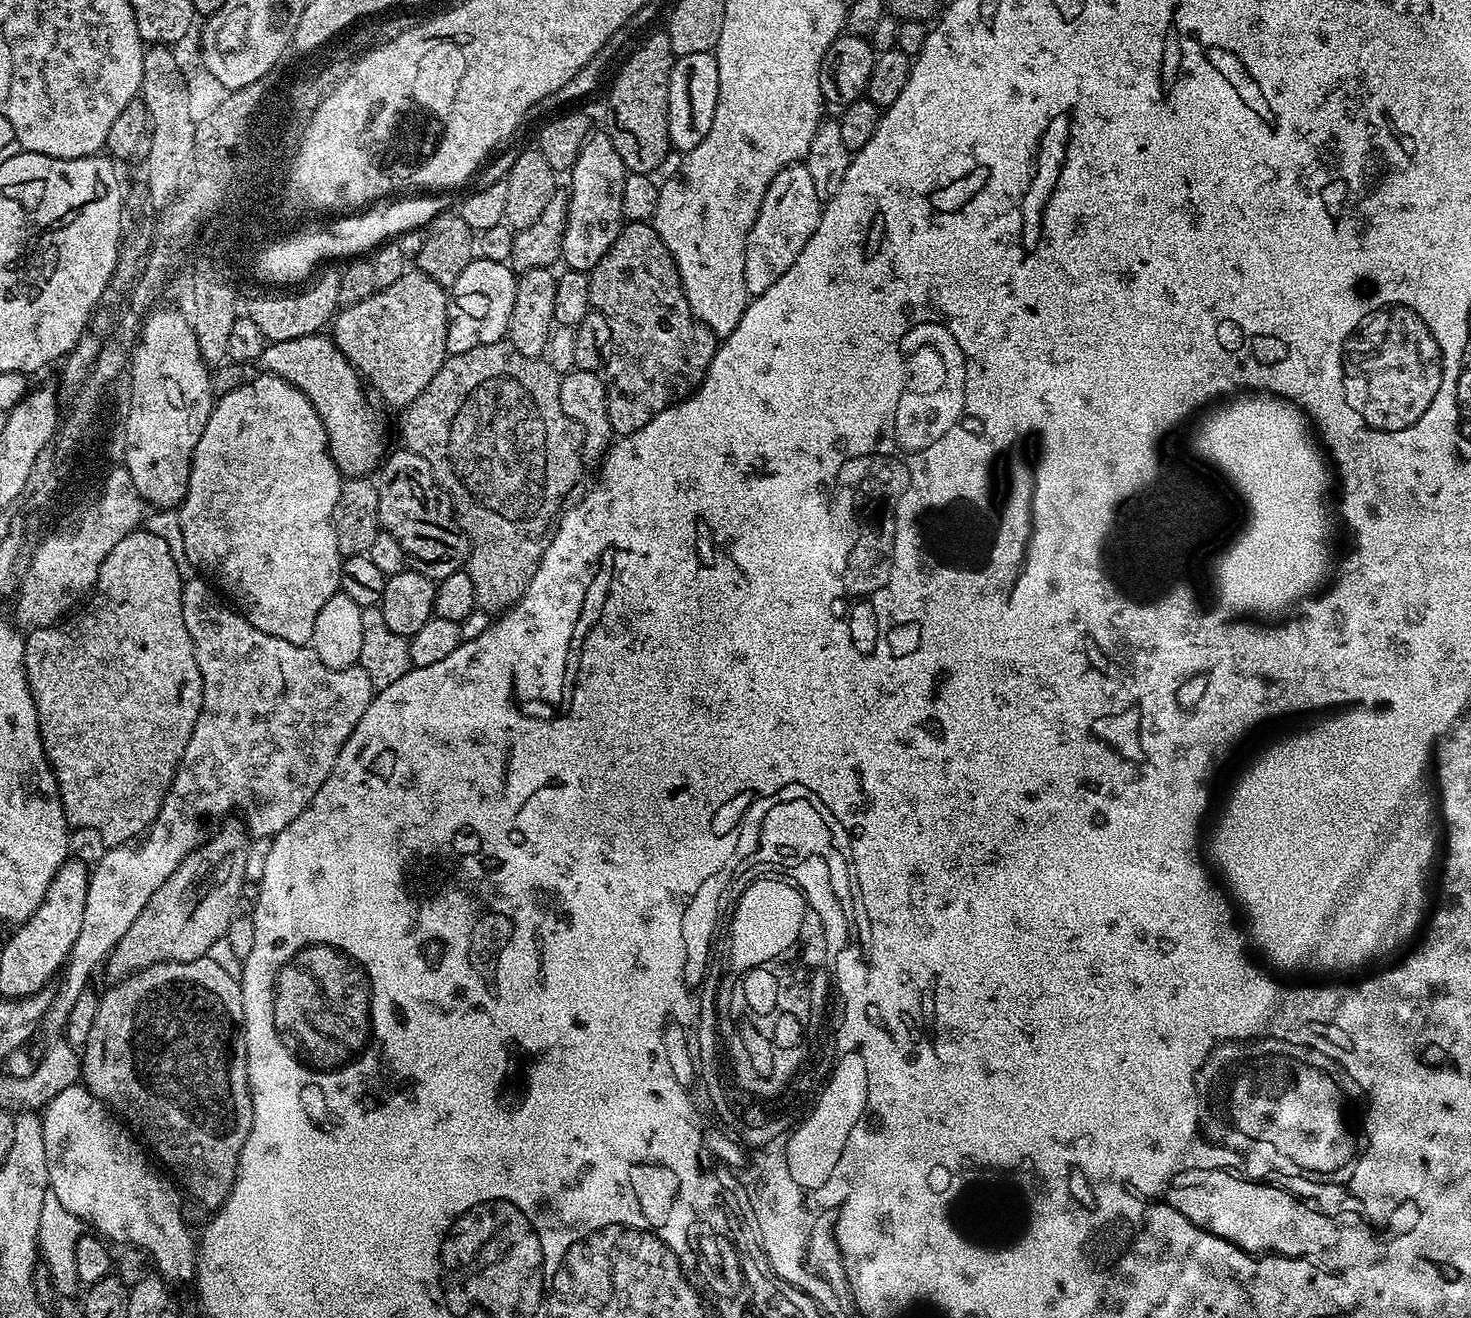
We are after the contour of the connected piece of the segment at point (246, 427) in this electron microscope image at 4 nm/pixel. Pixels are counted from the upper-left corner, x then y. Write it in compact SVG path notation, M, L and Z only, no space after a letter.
M260 374L257 380L252 380L249 384L248 381L241 382L234 390L230 390L215 401L210 418L206 422L206 430L202 430L202 438L198 438L198 446L194 446L188 489L178 508L182 540L185 542L189 565L193 569L197 568L200 571L197 573L207 577L221 593L227 594L231 603L248 619L250 626L258 626L262 634L282 638L282 642L311 645L318 612L332 595L340 591L342 557L331 519L338 506L341 483L340 471L337 470L336 463L328 453L328 434L322 424L322 418L314 410L308 396L290 382L271 374Z

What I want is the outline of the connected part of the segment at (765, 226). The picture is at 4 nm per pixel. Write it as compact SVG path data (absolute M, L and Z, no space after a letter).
M804 162L788 164L773 178L766 194L762 198L762 206L758 210L758 218L746 238L746 290L749 297L761 296L802 254L802 246L810 242L810 234L820 221L822 201L814 190L813 179Z

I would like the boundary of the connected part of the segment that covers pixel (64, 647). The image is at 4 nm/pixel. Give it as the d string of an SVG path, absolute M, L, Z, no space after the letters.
M145 530L132 531L107 554L98 570L92 601L88 609L77 620L59 622L49 628L36 628L24 636L24 669L30 686L30 694L36 703L40 737L46 758L56 775L58 790L62 798L64 813L73 829L89 828L92 832L100 832L105 845L115 846L135 841L143 837L156 820L158 810L162 810L162 802L172 785L176 767L180 765L182 754L186 750L186 742L190 742L190 734L194 734L194 722L198 722L202 710L202 674L198 670L198 658L194 654L194 642L190 638L190 630L186 630L186 622L182 618L182 574L174 562L174 554L165 539Z

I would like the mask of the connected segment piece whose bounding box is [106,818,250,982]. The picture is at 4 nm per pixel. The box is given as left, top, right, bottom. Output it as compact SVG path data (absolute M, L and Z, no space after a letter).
M228 818L183 860L178 870L174 870L174 874L170 874L170 878L166 878L166 882L162 882L158 890L154 890L150 902L142 906L142 914L134 918L130 930L122 934L122 938L108 955L106 969L108 968L109 981L125 980L132 973L155 964L185 964L197 960L200 956L207 956L214 942L225 939L232 917L237 915L236 903L240 900L244 875L248 872L248 840L250 841L250 833L244 827L243 820Z

